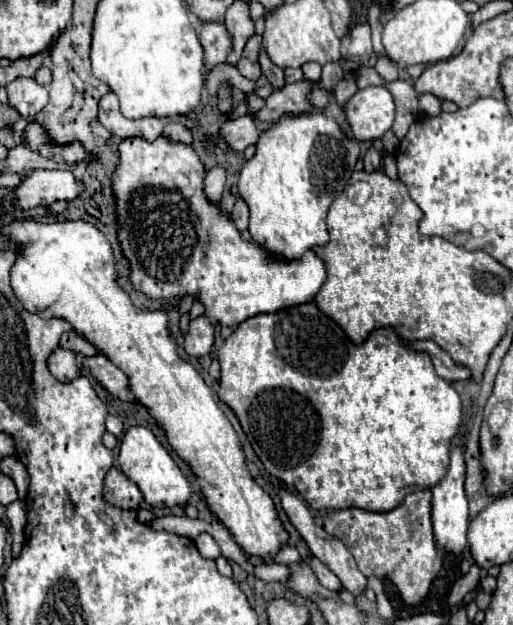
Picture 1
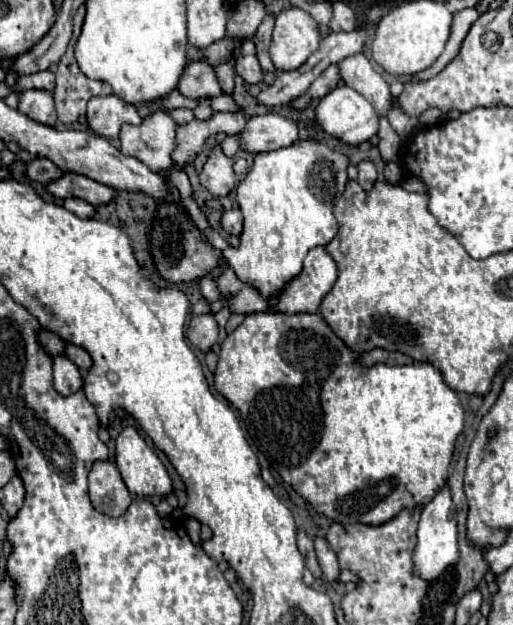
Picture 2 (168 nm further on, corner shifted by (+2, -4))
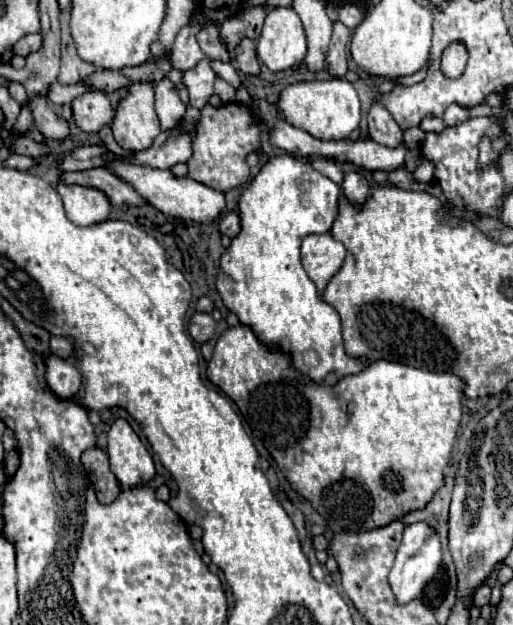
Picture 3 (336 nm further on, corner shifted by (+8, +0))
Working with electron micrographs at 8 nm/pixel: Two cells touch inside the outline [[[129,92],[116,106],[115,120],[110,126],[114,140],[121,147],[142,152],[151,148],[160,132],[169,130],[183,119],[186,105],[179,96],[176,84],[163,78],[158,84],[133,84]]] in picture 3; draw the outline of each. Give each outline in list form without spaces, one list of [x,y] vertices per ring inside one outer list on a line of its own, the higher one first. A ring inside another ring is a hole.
[[[165,78],[154,85],[155,112],[160,120],[162,131],[176,126],[185,115],[186,105],[179,94],[176,84]]]
[[[133,84],[116,106],[115,120],[110,126],[114,140],[121,147],[142,152],[151,148],[162,132],[155,112],[154,84]]]

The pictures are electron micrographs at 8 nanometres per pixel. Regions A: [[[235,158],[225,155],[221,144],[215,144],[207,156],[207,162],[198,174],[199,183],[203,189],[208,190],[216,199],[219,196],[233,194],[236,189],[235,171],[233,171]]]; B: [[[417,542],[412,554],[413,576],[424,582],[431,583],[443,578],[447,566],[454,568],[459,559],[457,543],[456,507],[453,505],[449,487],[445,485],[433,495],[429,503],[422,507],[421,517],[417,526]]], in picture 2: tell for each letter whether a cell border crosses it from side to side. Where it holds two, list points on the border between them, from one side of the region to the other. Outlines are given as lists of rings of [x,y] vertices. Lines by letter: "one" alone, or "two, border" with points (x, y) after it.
A: one
B: one

